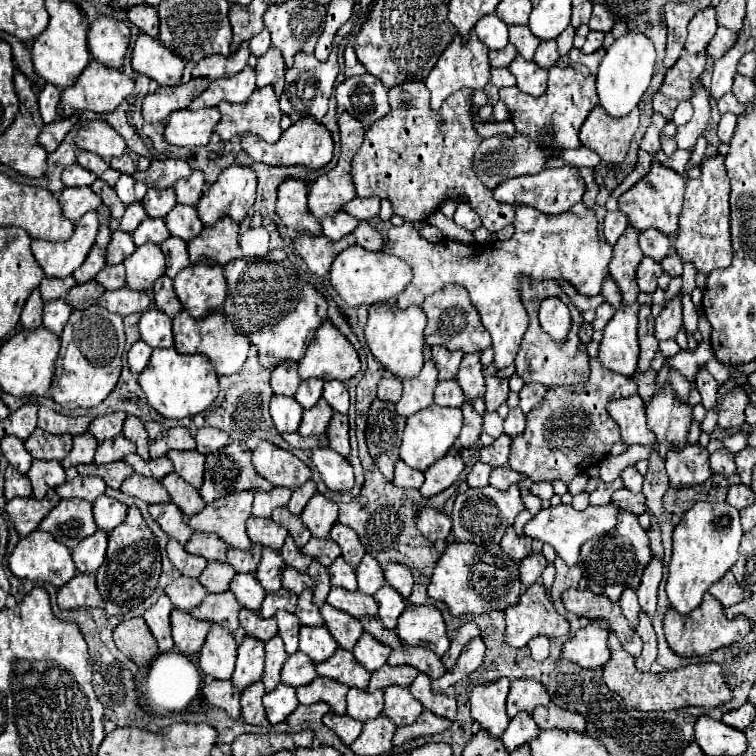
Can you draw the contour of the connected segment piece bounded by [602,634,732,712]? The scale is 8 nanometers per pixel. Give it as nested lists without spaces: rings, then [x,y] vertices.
[[[610,634],[608,638],[608,648],[610,648],[610,660],[603,668],[603,680],[612,690],[616,692],[628,708],[632,710],[680,710],[688,706],[704,706],[704,708],[718,708],[726,704],[732,698],[732,692],[728,690],[724,676],[720,674],[718,664],[690,664],[684,668],[678,668],[674,672],[664,672],[664,674],[652,674],[652,672],[638,672],[634,668],[634,658],[616,642],[616,636]]]

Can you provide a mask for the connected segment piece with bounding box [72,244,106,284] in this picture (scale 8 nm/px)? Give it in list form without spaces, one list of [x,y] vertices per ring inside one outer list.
[[[94,244],[92,250],[90,250],[90,254],[88,254],[88,258],[84,260],[84,266],[72,274],[72,276],[76,278],[76,282],[78,282],[78,284],[84,284],[84,282],[92,280],[92,278],[106,266],[104,256],[106,256],[106,250],[98,248],[98,246]]]

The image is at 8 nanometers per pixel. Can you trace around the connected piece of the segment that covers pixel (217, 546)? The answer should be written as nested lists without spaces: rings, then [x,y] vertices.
[[[192,534],[190,540],[184,544],[184,550],[196,556],[204,556],[206,560],[226,562],[228,546],[224,546],[224,542],[216,538],[216,534]]]

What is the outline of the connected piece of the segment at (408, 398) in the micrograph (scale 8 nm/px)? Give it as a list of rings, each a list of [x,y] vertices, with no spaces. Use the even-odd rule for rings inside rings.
[[[432,360],[424,364],[420,374],[408,382],[402,382],[402,398],[396,404],[396,412],[404,418],[412,416],[418,410],[424,410],[426,406],[432,404],[432,394],[438,384],[436,380],[436,366],[432,366]]]

